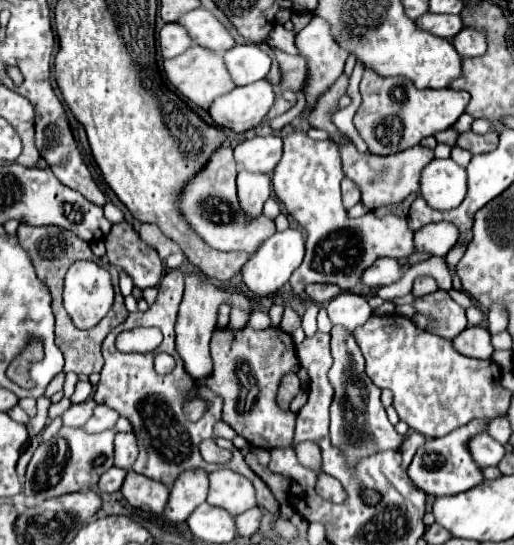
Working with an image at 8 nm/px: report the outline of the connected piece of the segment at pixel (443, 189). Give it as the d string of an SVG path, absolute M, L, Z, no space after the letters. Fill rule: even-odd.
M451 157L433 159L421 173L419 193L433 209L453 209L467 195L467 171Z

